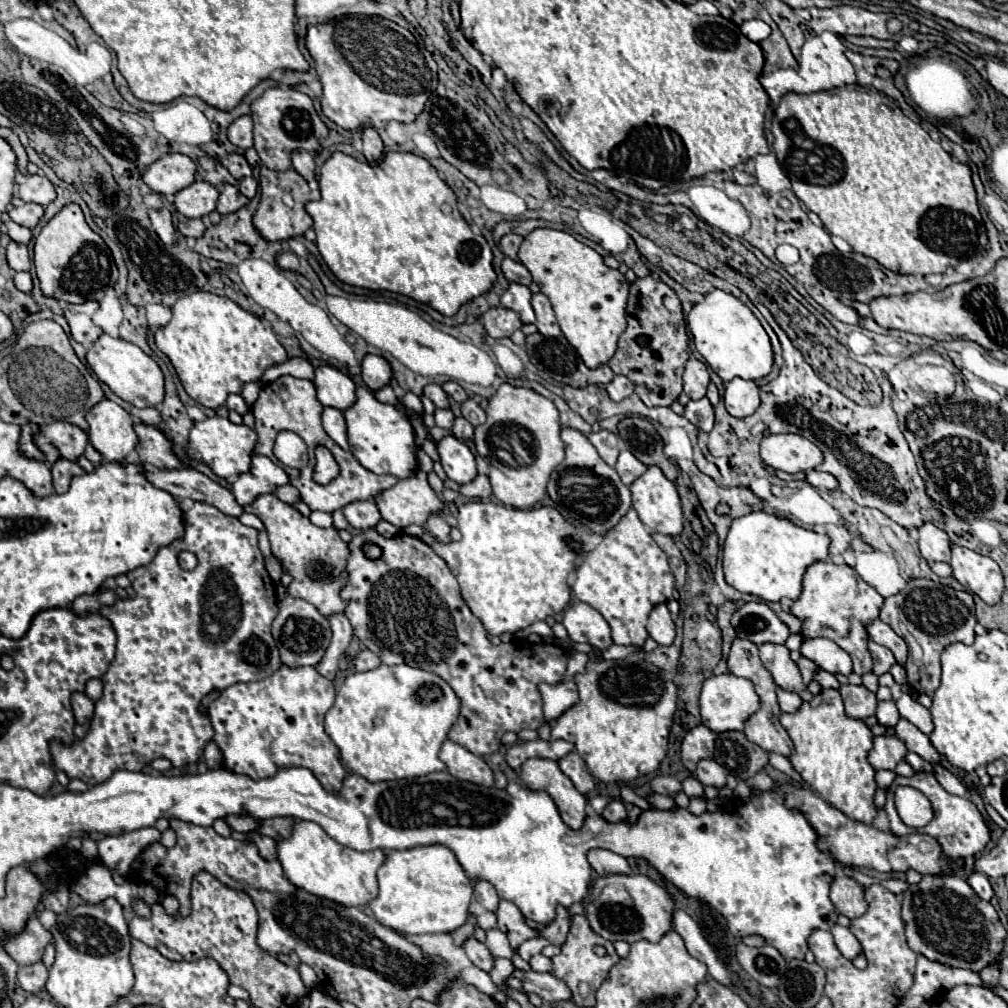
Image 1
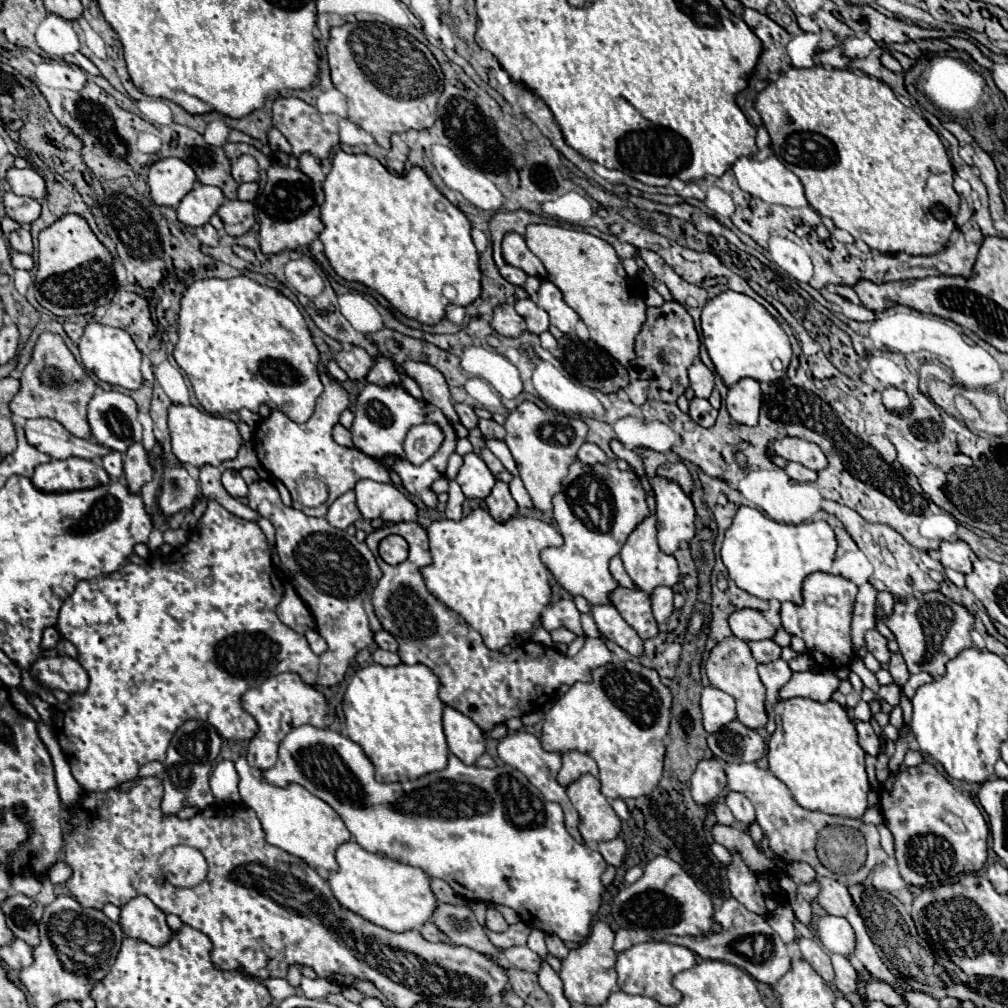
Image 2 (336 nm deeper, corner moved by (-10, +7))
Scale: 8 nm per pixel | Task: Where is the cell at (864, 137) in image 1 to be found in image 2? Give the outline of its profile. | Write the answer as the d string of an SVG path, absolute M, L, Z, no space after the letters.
M822 66L788 68L786 74L782 74L776 82L768 84L756 96L754 106L760 112L764 126L768 128L768 134L770 134L772 146L774 146L774 154L778 156L778 160L800 178L810 206L814 206L814 210L818 210L822 216L828 216L836 224L836 228L850 232L854 236L854 240L862 240L872 250L880 250L884 254L906 252L906 254L914 254L914 256L930 256L930 254L938 254L946 246L950 234L956 230L956 216L960 210L960 196L956 194L956 190L952 186L954 184L952 162L946 154L946 148L944 148L940 136L934 132L934 128L922 116L918 116L912 108L906 108L888 86L878 82L878 78L868 76L864 72L854 72L854 70L834 70L834 68L824 70Z

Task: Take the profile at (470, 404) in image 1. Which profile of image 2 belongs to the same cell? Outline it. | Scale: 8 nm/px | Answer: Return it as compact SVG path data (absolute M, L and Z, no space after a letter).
M490 418L490 420L478 420L478 428L480 428L480 432L482 432L484 436L488 436L488 438L498 438L498 440L502 440L502 438L506 436L504 426L498 424L498 422L494 422L492 418Z

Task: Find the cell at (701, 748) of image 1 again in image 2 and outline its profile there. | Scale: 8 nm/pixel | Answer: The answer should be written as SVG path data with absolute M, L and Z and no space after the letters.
M716 758L700 760L690 780L690 792L694 802L710 804L722 794L724 788L726 788L726 776L720 762Z

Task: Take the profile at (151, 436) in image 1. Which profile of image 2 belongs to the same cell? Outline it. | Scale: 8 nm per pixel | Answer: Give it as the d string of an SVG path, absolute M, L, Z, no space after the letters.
M136 442L128 448L124 458L124 474L130 492L140 492L142 484L154 478L154 466L150 464L150 452L142 446L142 442Z

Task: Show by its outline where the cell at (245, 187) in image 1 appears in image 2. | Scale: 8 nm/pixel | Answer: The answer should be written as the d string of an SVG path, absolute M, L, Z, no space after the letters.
M256 182L240 184L240 188L238 188L238 198L240 198L240 200L254 200L256 192L258 192L258 184L256 184Z

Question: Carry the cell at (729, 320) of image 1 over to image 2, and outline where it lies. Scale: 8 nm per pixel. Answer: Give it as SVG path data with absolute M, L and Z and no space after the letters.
M730 290L722 292L708 300L708 304L702 308L700 320L704 346L726 386L732 386L746 376L758 382L774 382L786 374L788 362L792 358L788 336L774 316L750 296Z

